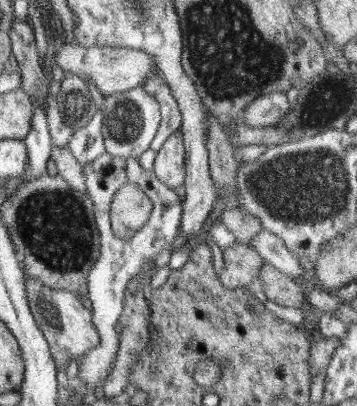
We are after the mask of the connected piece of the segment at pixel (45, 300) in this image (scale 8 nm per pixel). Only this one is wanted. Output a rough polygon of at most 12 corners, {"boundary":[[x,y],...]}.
{"boundary":[[25,272],[33,319],[58,371],[100,339],[78,295]]}

